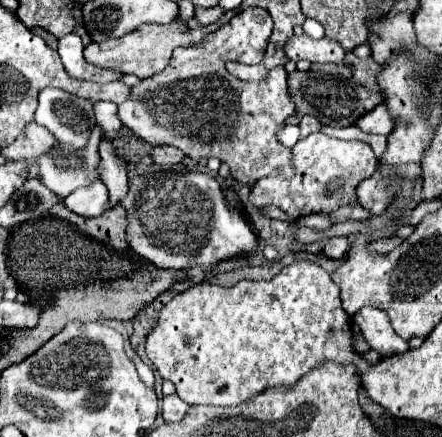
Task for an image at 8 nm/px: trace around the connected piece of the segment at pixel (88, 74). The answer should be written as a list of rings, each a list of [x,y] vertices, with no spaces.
[[[69,33],[64,35],[58,43],[58,53],[66,73],[74,79],[84,79],[84,81],[98,81],[98,83],[106,83],[106,81],[118,81],[122,79],[124,73],[116,71],[116,69],[104,69],[98,65],[92,65],[84,59],[84,45],[80,35]]]

